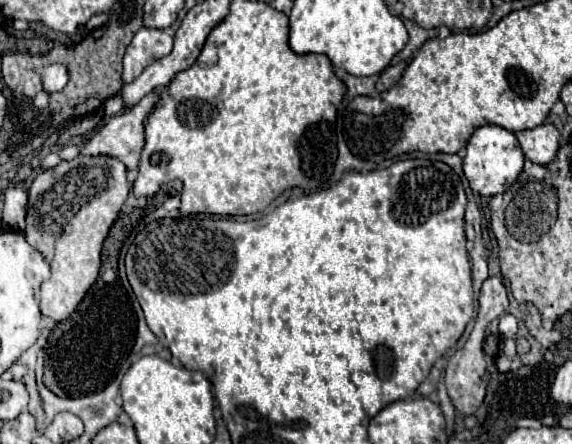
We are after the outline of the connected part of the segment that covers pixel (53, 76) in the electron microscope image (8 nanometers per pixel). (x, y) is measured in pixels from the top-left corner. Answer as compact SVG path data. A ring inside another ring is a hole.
M55 64L55 66L45 68L45 72L43 72L43 88L47 92L59 92L59 90L65 88L65 84L67 84L67 70L63 66Z

